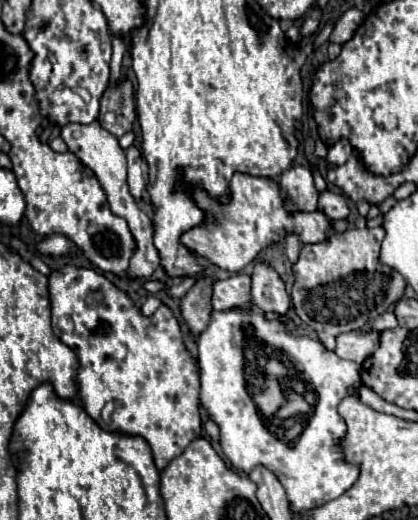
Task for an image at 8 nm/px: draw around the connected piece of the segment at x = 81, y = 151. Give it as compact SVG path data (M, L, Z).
M94 121L90 125L68 123L62 129L62 139L66 141L68 151L74 153L86 167L90 167L94 171L102 189L108 195L108 203L110 203L112 213L116 213L116 215L120 215L128 221L128 227L130 227L130 231L132 231L132 235L138 243L138 249L136 249L134 257L130 259L128 275L150 279L154 269L160 265L160 255L158 255L158 249L154 247L154 225L152 225L152 219L144 211L140 211L140 205L134 201L134 197L128 191L128 185L126 185L126 155L124 155L124 149L120 147L120 143L118 143L118 137L112 135L110 131L102 129L100 123Z

